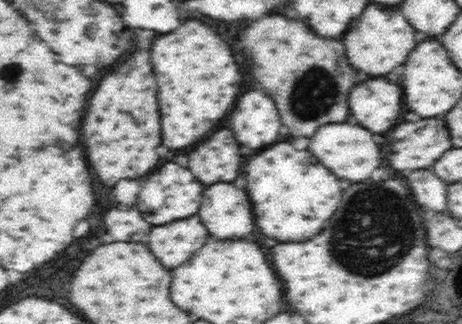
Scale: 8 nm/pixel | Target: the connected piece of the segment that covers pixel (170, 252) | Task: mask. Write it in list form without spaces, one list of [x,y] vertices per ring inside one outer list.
[[[198,216],[178,220],[166,226],[152,228],[150,250],[166,268],[178,268],[182,262],[190,260],[192,254],[206,244],[210,238],[206,226]]]

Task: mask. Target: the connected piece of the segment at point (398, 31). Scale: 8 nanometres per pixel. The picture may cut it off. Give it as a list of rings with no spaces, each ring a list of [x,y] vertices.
[[[370,4],[362,16],[348,28],[344,34],[344,44],[348,52],[350,65],[359,72],[368,72],[370,76],[386,76],[396,66],[404,64],[408,54],[416,46],[418,32],[408,24],[406,17],[398,8],[386,8],[382,4]]]

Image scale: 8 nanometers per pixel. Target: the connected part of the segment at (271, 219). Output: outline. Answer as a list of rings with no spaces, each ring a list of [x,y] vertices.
[[[278,142],[262,150],[246,164],[248,190],[260,232],[280,242],[310,240],[336,212],[348,180],[340,180],[308,150],[296,150],[290,142]]]

